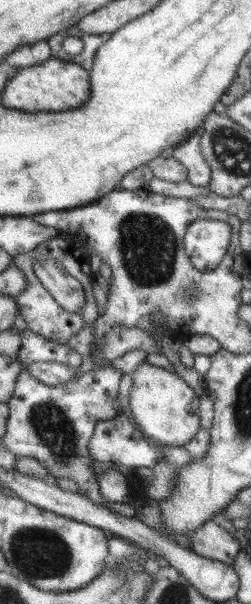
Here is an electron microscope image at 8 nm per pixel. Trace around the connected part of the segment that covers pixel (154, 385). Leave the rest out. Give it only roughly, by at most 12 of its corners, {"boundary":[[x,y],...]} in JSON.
{"boundary":[[146,360],[132,374],[138,425],[163,446],[200,429],[200,398]]}

